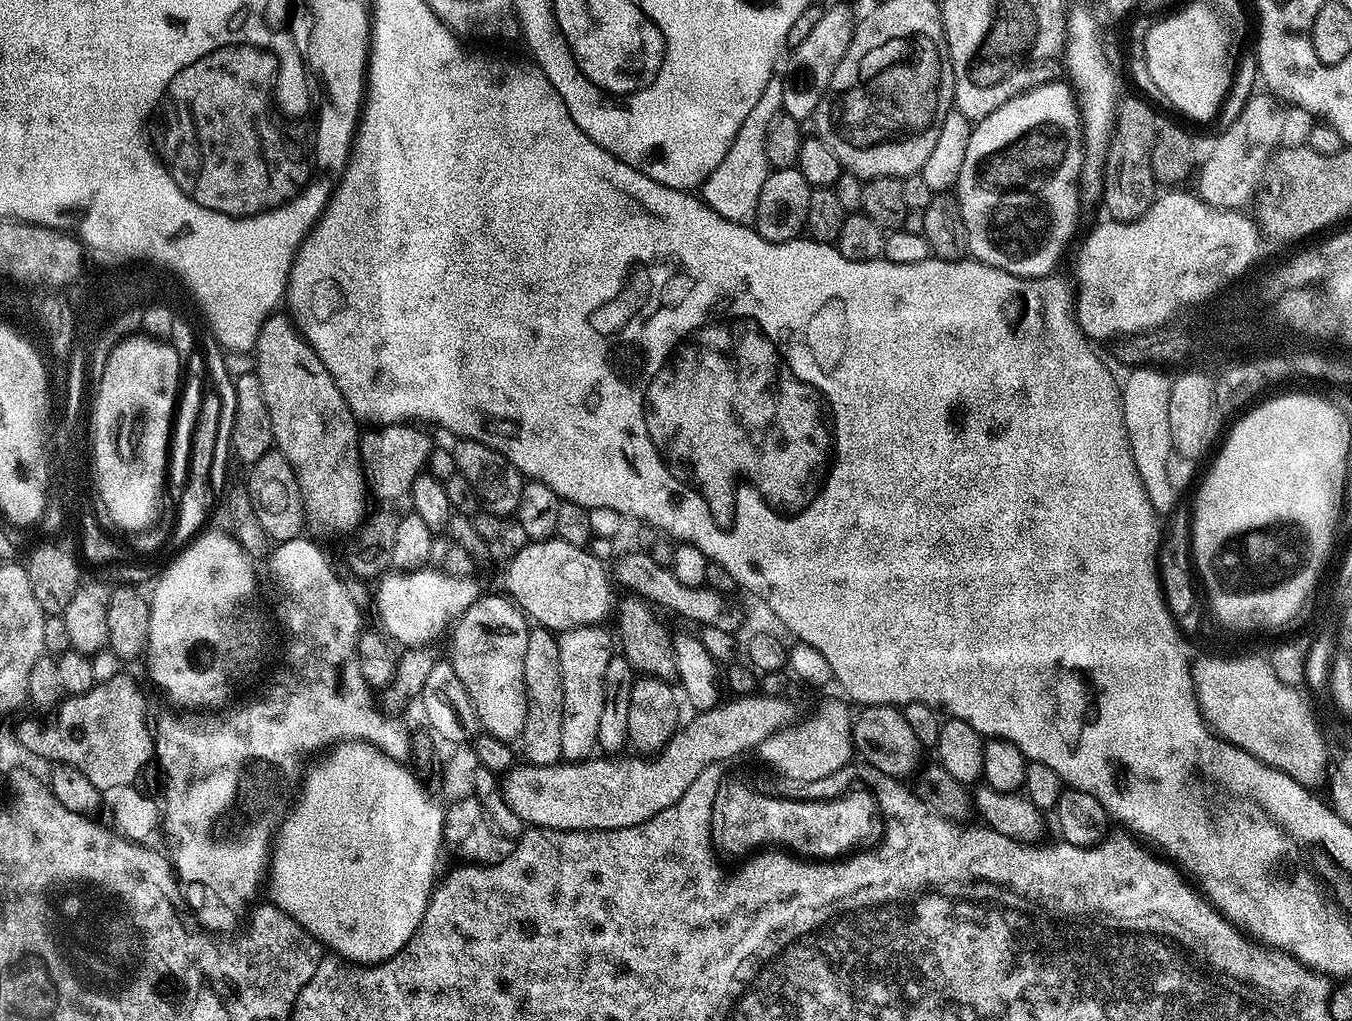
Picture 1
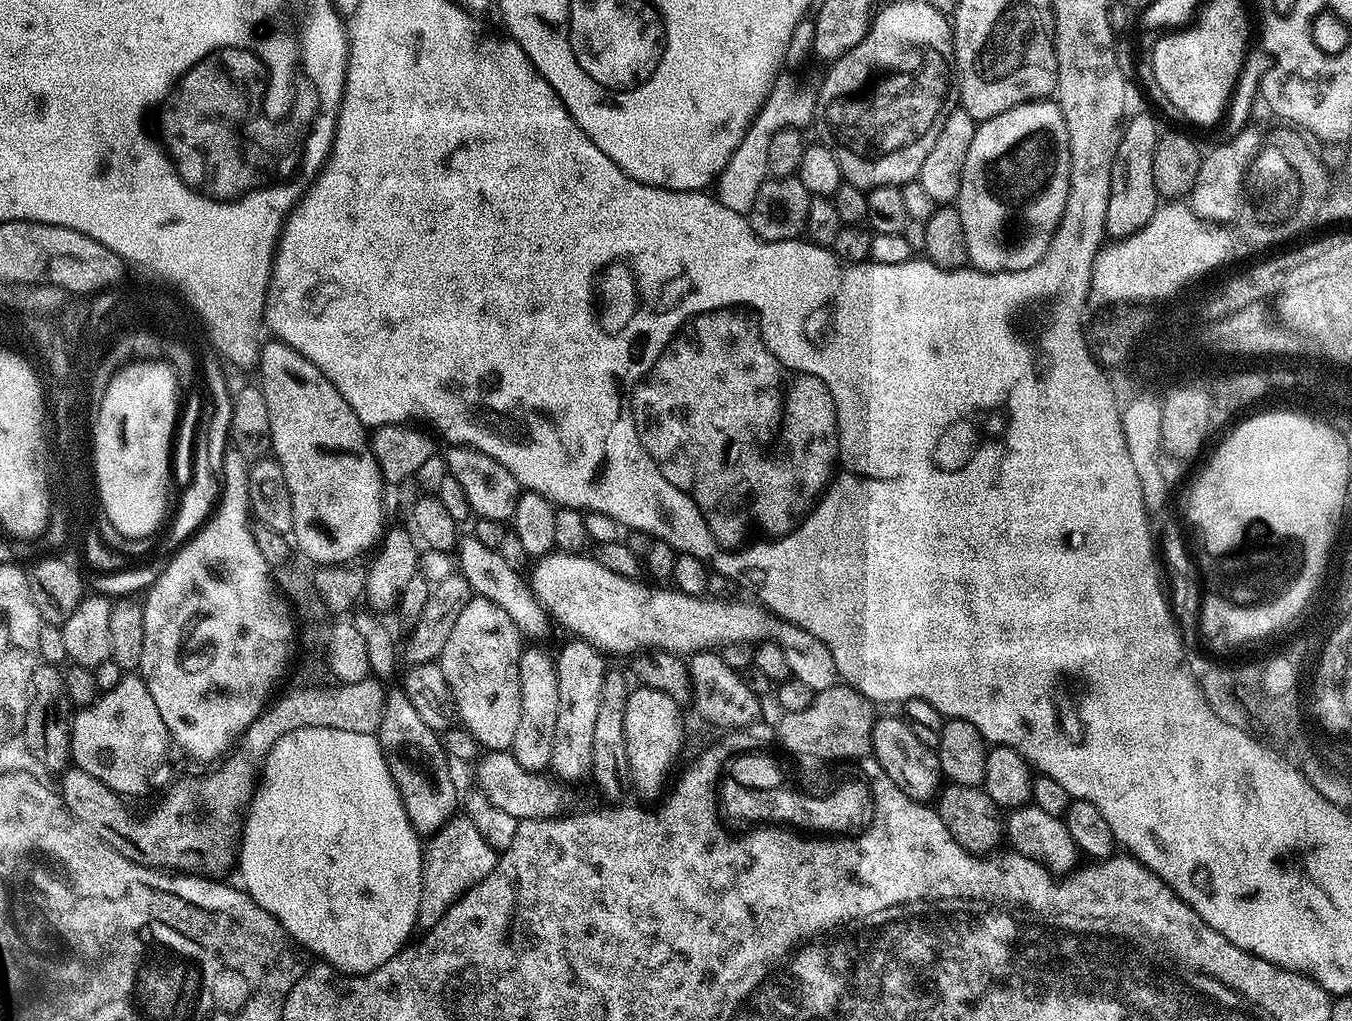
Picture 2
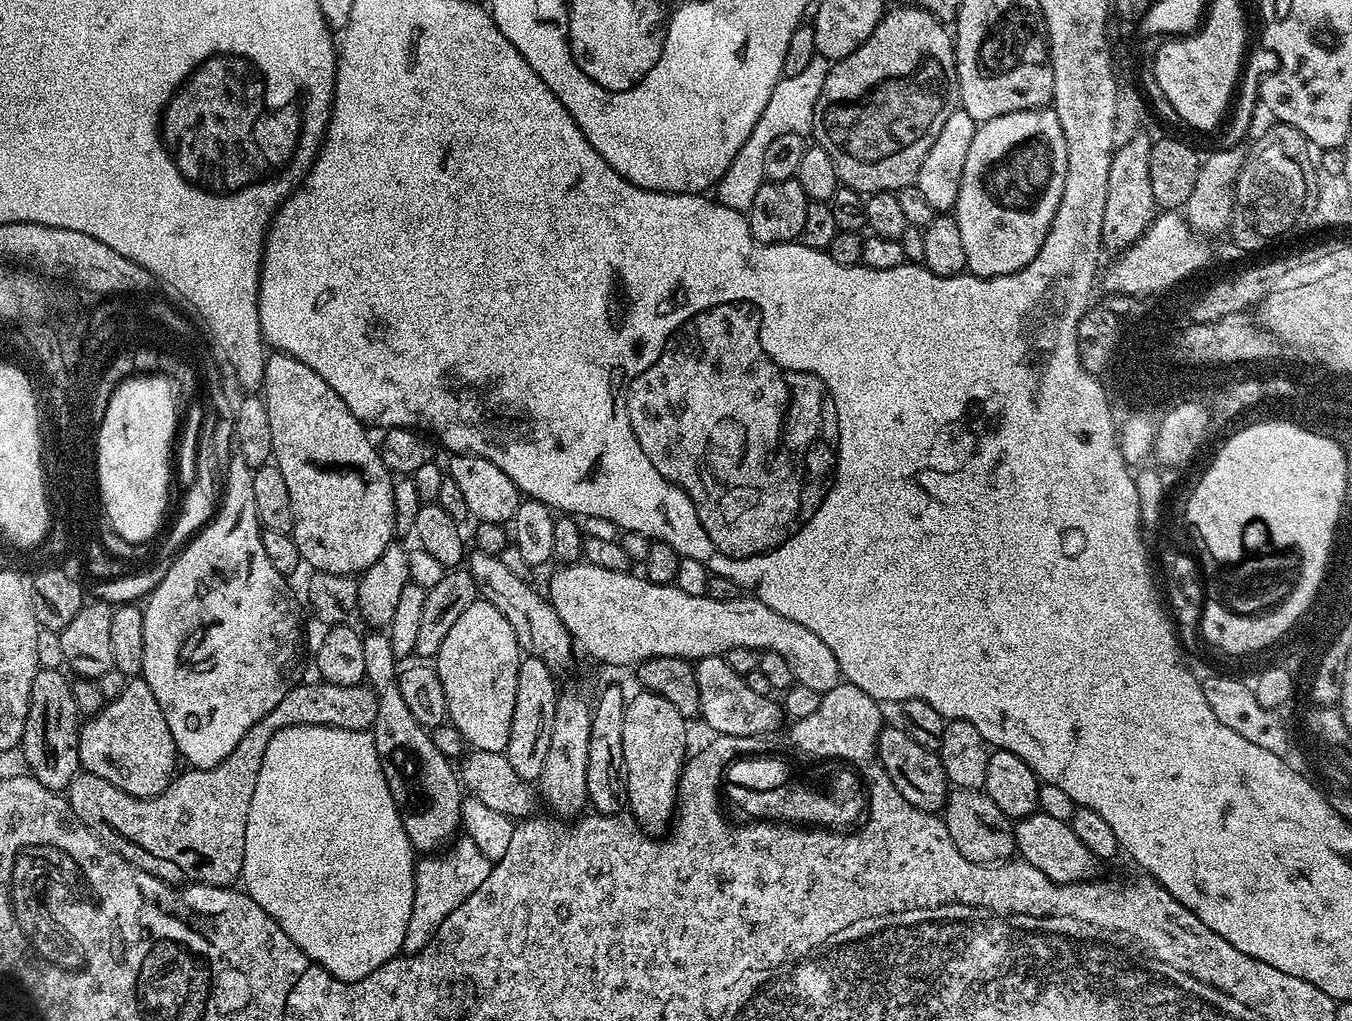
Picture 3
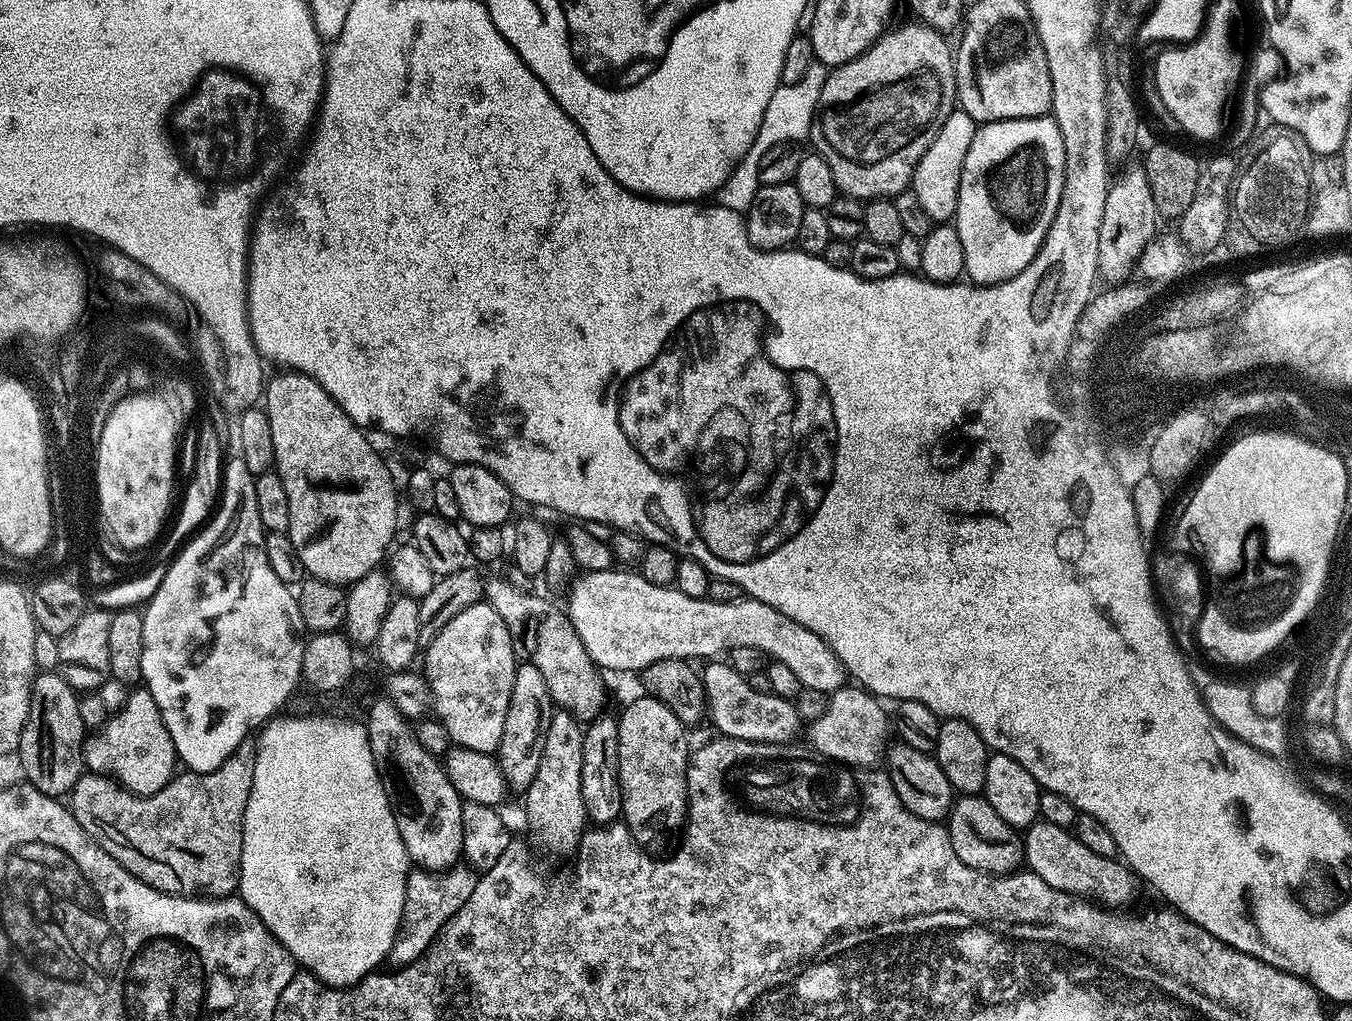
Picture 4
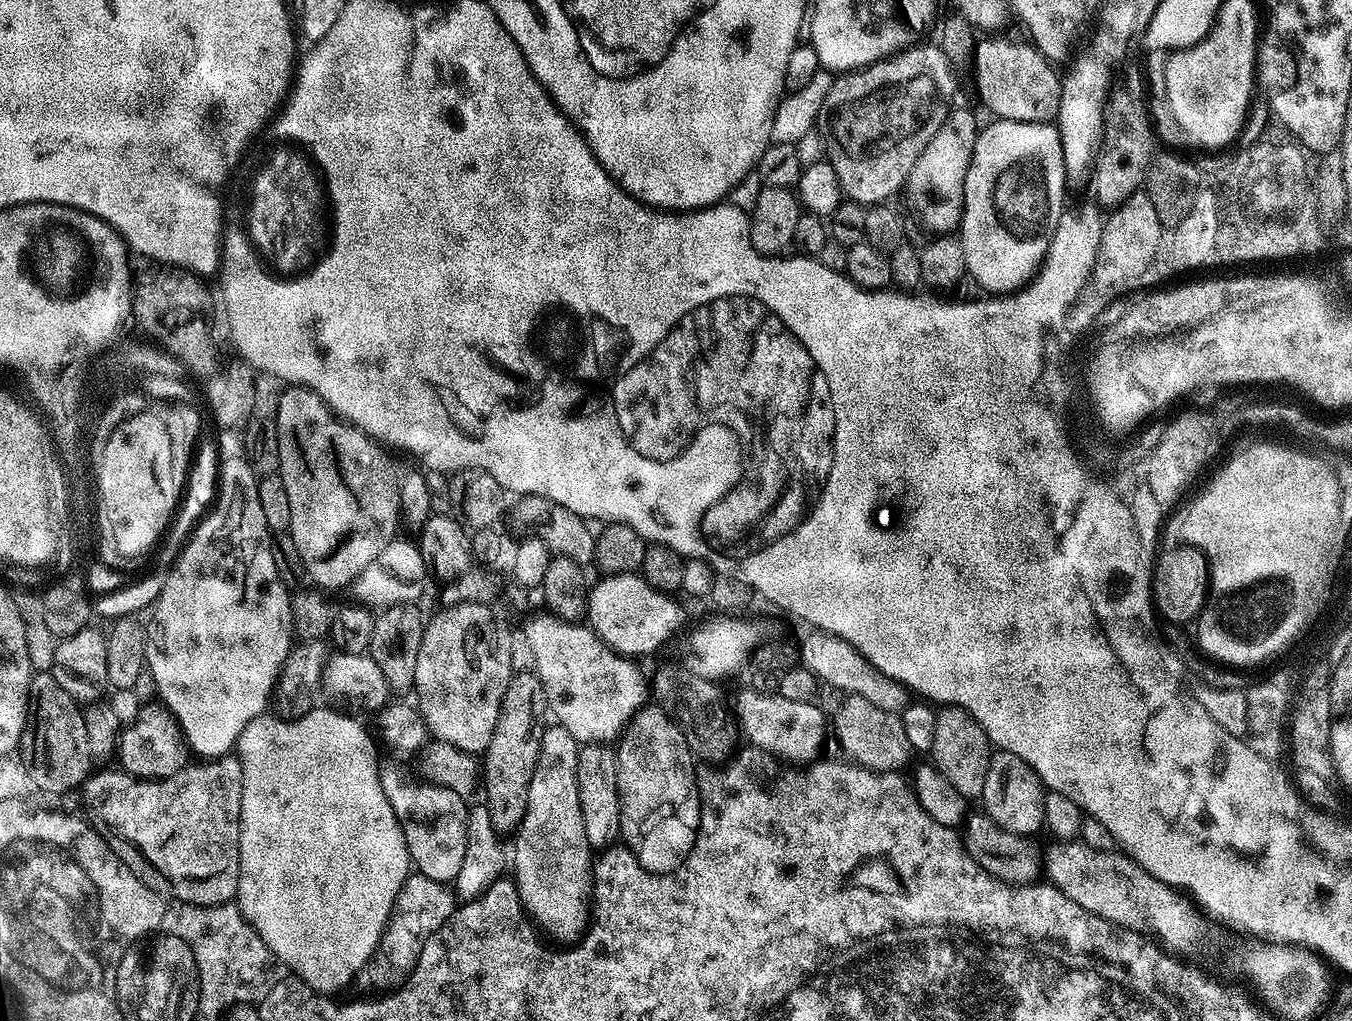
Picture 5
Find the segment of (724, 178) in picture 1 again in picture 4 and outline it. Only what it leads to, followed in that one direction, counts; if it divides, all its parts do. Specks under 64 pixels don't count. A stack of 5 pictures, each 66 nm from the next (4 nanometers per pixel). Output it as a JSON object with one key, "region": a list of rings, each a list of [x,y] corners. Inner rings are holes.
{"region":[[[814,63],[810,66],[810,70],[806,70],[806,74],[802,74],[802,78],[798,78],[798,82],[781,84],[774,90],[774,94],[770,98],[770,106],[766,106],[766,114],[762,114],[762,126],[758,130],[750,150],[736,163],[736,168],[730,174],[730,178],[726,178],[724,185],[714,194],[715,199],[722,207],[741,214],[747,213],[754,202],[754,194],[758,194],[761,186],[762,154],[766,154],[766,150],[770,150],[776,144],[801,142],[800,140],[807,141],[809,139],[812,120],[816,117],[818,98],[822,98],[822,86],[826,86],[829,71],[829,65]]]}

